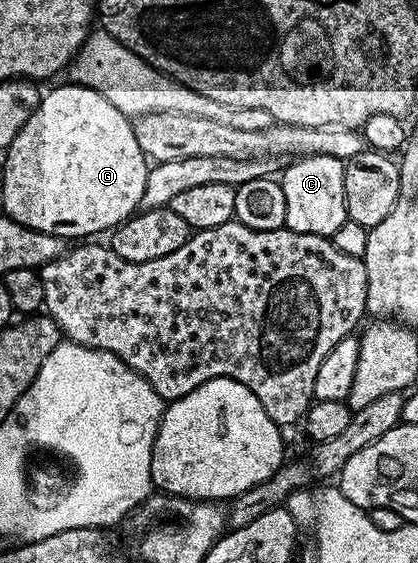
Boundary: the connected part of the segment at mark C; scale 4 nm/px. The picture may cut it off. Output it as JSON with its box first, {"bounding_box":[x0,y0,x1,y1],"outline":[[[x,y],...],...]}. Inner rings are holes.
{"bounding_box":[280,155,347,238],"outline":[[[331,155],[297,157],[280,174],[283,199],[287,199],[287,219],[285,228],[296,233],[310,233],[320,237],[332,238],[333,233],[347,225],[345,215],[345,196],[343,195],[343,175],[345,161]]]}

